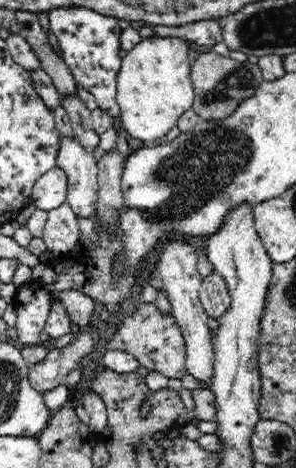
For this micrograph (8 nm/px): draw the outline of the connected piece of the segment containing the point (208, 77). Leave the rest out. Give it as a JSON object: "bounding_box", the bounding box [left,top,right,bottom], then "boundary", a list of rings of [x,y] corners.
{"bounding_box":[190,50,264,121],"boundary":[[[213,50],[192,61],[190,79],[194,88],[194,101],[190,109],[200,116],[201,121],[217,121],[231,116],[239,104],[251,98],[264,81],[258,64],[248,60],[238,62]]]}

